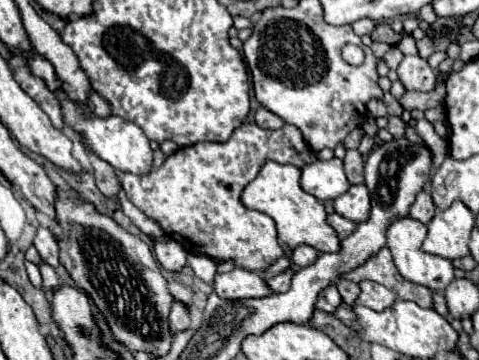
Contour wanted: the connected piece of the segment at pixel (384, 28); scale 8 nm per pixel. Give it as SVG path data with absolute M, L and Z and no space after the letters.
M380 23L380 25L376 25L376 29L370 33L372 41L382 41L382 43L388 43L388 45L392 45L392 47L394 47L398 41L402 41L406 35L408 35L406 31L396 33L388 23Z

